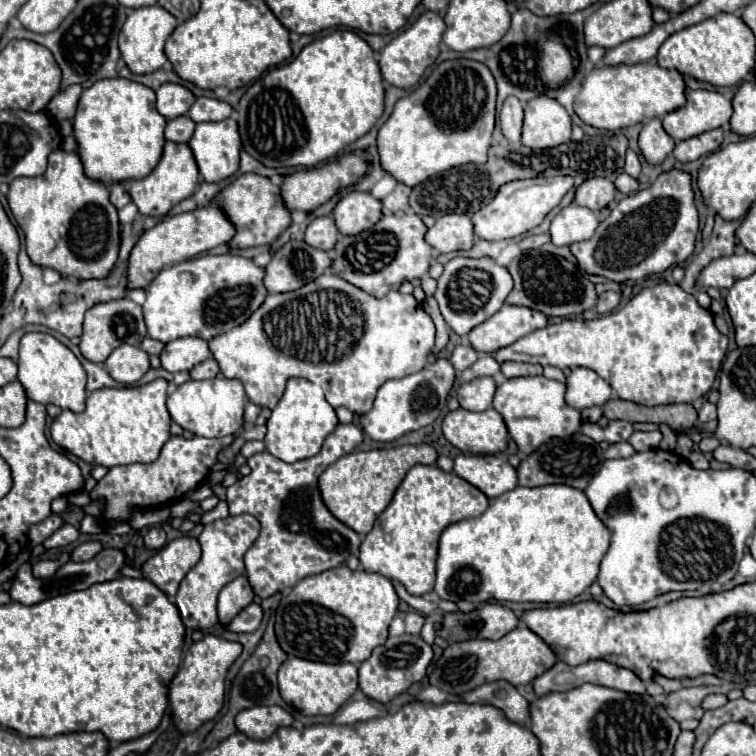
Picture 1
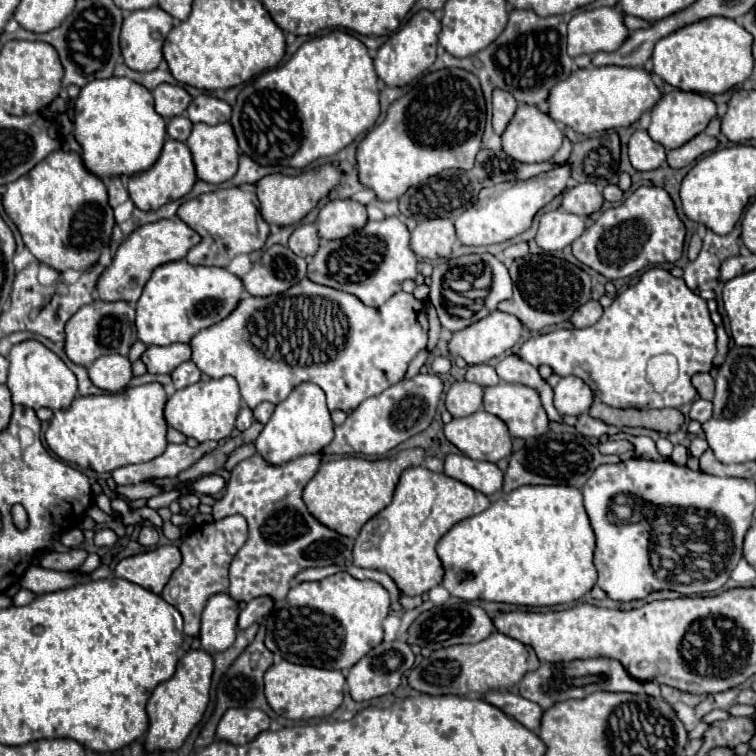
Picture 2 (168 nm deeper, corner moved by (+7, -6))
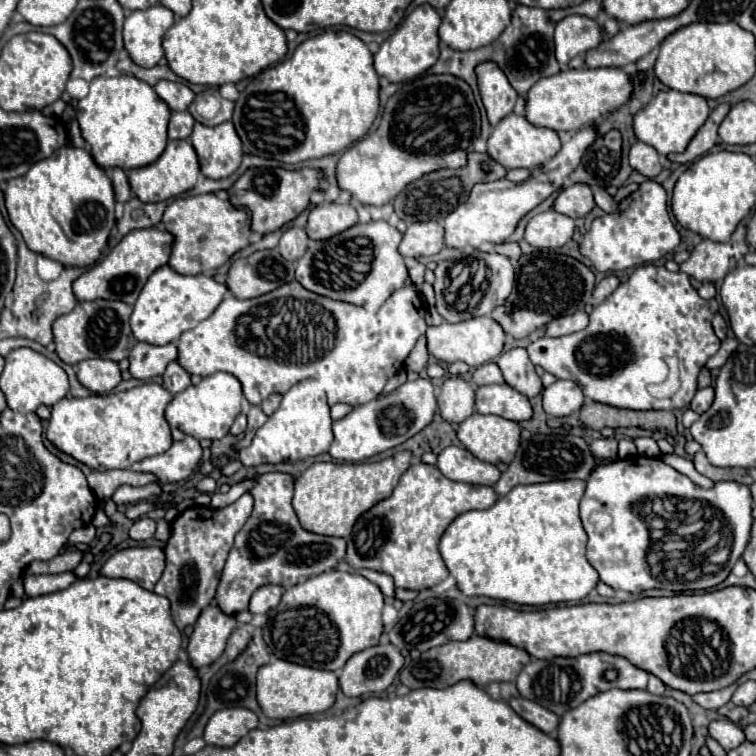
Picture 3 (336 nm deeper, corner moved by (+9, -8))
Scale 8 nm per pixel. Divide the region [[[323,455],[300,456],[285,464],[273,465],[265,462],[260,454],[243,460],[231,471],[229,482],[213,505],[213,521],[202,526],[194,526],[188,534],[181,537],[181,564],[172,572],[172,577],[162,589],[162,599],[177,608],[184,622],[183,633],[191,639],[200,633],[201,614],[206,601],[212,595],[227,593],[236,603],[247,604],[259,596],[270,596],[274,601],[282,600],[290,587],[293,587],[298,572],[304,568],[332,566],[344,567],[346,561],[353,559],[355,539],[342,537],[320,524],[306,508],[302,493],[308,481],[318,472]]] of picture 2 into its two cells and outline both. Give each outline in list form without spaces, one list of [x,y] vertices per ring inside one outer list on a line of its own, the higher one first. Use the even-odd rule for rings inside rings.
[[[260,454],[243,460],[231,471],[229,482],[213,505],[211,516],[214,520],[222,519],[232,514],[241,514],[248,525],[248,536],[246,542],[236,552],[229,566],[229,588],[227,594],[236,603],[247,604],[250,600],[259,596],[270,596],[274,601],[282,600],[290,587],[293,587],[298,572],[304,568],[316,568],[332,566],[332,564],[344,567],[346,561],[353,559],[353,547],[355,539],[342,537],[338,532],[333,532],[320,524],[306,508],[302,500],[302,493],[308,481],[318,472],[320,464],[324,460],[323,455],[309,454],[300,456],[285,464],[273,465],[265,462]]]
[[[232,514],[202,526],[194,526],[188,534],[181,537],[181,564],[172,572],[172,577],[162,589],[161,597],[181,614],[186,638],[191,639],[199,635],[201,614],[206,607],[206,601],[212,595],[227,593],[230,562],[246,542],[247,536],[248,525],[244,516]]]

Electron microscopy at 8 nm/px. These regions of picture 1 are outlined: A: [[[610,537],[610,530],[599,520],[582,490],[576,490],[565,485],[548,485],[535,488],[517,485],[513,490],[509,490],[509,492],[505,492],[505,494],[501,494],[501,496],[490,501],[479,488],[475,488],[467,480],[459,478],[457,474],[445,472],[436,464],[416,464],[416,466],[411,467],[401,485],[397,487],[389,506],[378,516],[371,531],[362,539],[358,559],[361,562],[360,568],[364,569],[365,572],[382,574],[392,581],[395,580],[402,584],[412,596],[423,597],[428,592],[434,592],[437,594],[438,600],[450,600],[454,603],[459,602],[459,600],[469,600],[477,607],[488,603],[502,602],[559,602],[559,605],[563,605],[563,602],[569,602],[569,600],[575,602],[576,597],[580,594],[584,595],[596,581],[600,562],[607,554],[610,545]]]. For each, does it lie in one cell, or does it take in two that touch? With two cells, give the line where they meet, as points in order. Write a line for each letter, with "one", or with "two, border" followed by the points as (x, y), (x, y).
A: two, border (490, 501), (479, 515), (464, 517), (451, 523), (438, 537), (435, 581), (432, 591)

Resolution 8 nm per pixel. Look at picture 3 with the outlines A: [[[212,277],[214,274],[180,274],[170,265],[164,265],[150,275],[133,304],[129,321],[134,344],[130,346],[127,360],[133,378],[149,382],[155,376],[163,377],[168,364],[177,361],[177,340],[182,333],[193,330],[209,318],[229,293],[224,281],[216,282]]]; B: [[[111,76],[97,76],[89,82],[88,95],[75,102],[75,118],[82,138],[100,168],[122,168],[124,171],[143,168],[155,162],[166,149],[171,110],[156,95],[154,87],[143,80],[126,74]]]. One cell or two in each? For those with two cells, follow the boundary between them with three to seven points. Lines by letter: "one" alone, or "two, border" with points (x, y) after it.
A: two, border (134, 342), (145, 341), (155, 345), (170, 342), (176, 343)
B: one

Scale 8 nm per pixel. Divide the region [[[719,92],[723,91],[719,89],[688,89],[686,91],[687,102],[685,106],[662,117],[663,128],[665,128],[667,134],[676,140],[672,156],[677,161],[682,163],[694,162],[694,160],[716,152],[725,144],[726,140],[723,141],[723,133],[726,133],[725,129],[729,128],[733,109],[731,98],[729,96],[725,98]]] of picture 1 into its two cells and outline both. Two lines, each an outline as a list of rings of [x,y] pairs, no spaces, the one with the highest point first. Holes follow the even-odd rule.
[[[691,90],[686,91],[687,102],[683,108],[675,110],[675,112],[669,112],[662,117],[663,128],[665,128],[667,134],[674,138],[676,141],[688,140],[693,136],[699,136],[703,132],[709,132],[709,130],[715,130],[717,128],[727,129],[730,125],[730,118],[733,115],[732,101],[729,96],[725,98],[723,92],[717,90]]]
[[[717,128],[703,132],[699,136],[693,136],[688,140],[676,141],[672,156],[682,163],[704,158],[725,144],[726,140],[723,141],[723,133],[726,133],[725,129]]]

